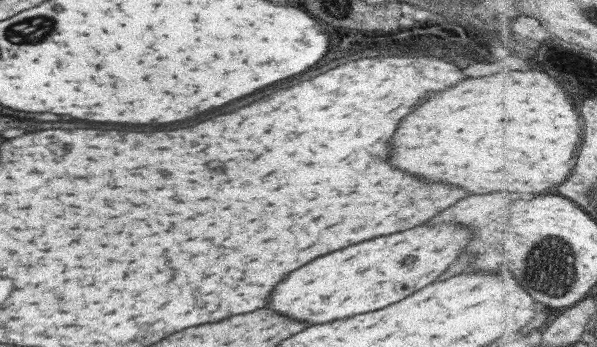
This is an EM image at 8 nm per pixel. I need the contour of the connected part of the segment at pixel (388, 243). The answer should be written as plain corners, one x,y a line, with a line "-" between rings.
418,225
402,233
386,237
374,237
358,245
328,253
302,265
282,279
270,295
268,307
280,315
308,321
328,323
366,311
382,309
388,303
396,303
406,295
422,289
442,275
448,265
460,255
470,231
462,225

